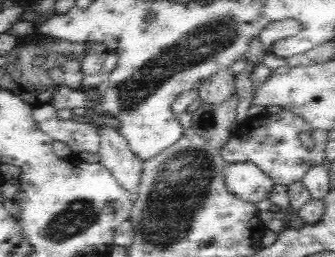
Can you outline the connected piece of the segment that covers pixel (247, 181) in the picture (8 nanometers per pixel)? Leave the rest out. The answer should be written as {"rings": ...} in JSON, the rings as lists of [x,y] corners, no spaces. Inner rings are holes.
{"rings":[[[250,162],[228,163],[224,178],[226,187],[234,195],[252,203],[268,199],[276,185],[270,176]]]}

